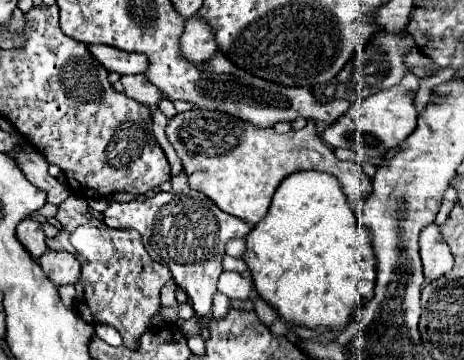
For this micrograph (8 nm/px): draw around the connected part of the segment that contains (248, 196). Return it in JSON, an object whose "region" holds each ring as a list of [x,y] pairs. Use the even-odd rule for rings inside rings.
{"region":[[[194,108],[176,114],[166,134],[182,160],[192,190],[204,192],[220,210],[250,224],[258,224],[266,216],[278,184],[300,170],[318,170],[336,176],[352,206],[360,204],[372,192],[372,178],[356,162],[338,160],[332,148],[318,136],[312,120],[302,130],[276,134],[274,128],[256,128],[224,112]]]}

